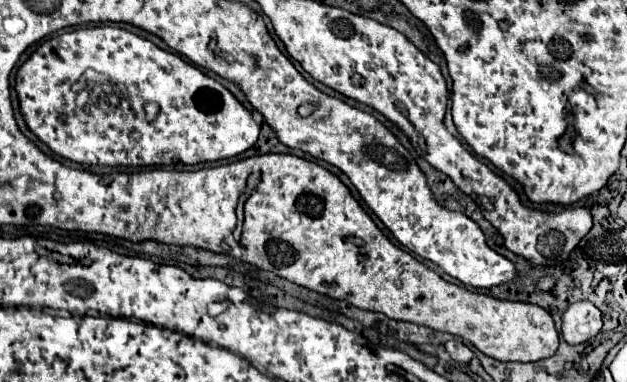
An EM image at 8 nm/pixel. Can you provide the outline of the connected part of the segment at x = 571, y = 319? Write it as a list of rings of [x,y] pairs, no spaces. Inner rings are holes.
[[[582,300],[569,305],[563,314],[561,334],[567,344],[583,344],[597,336],[602,326],[602,313],[591,302]]]

